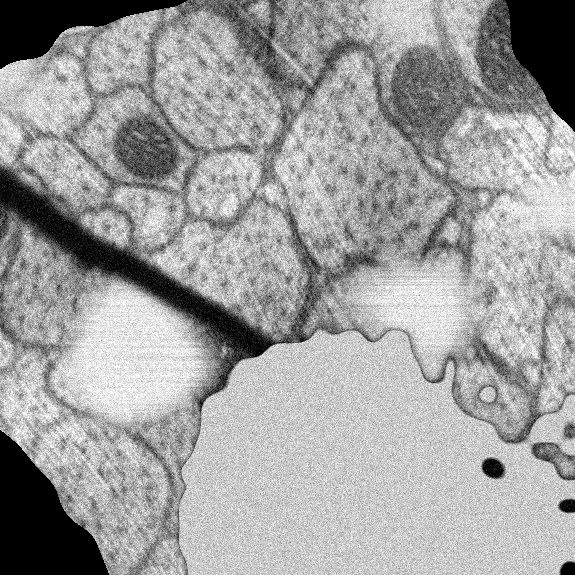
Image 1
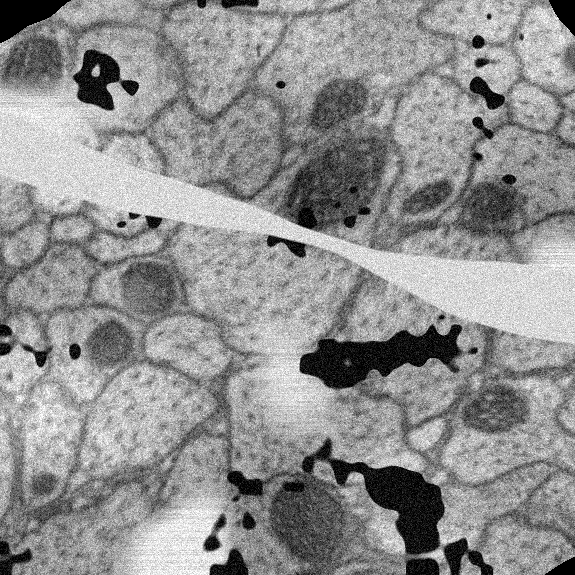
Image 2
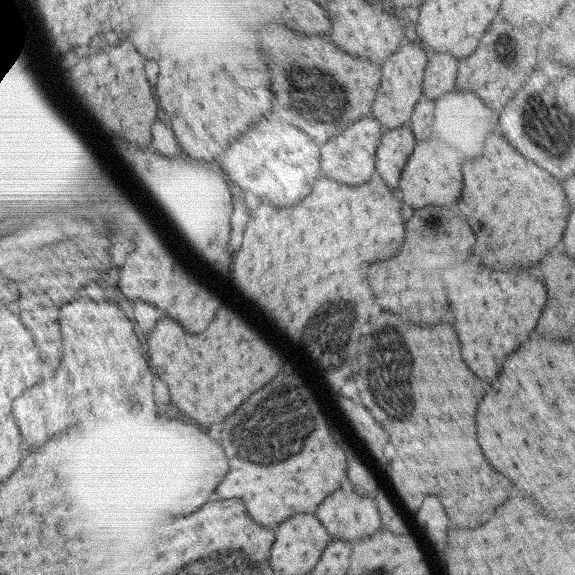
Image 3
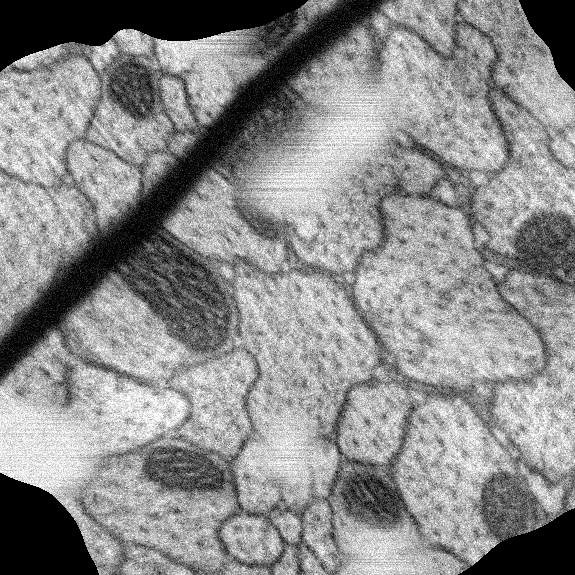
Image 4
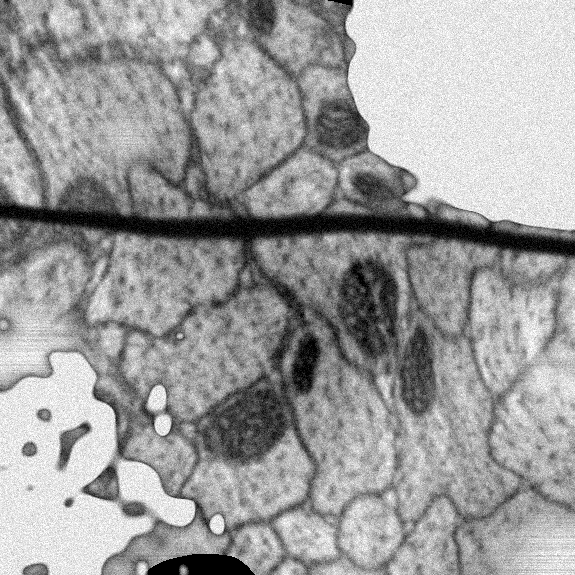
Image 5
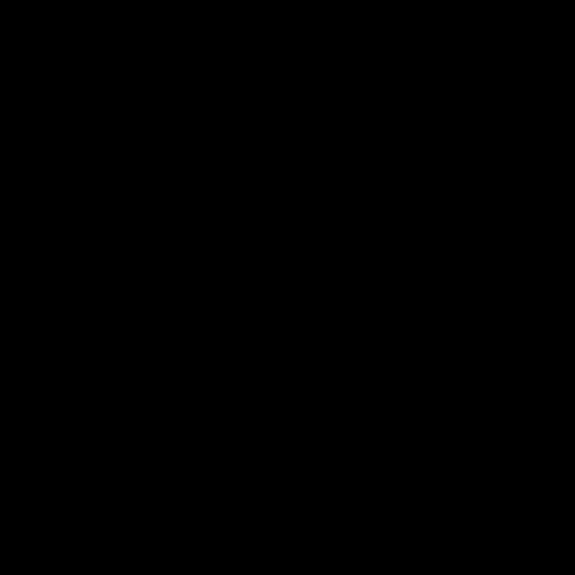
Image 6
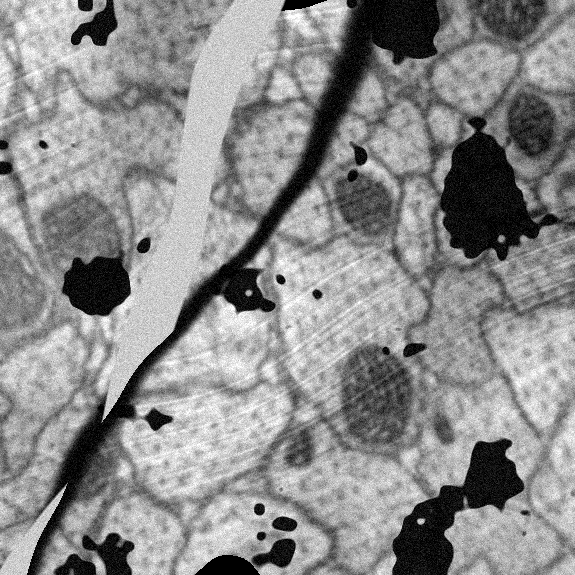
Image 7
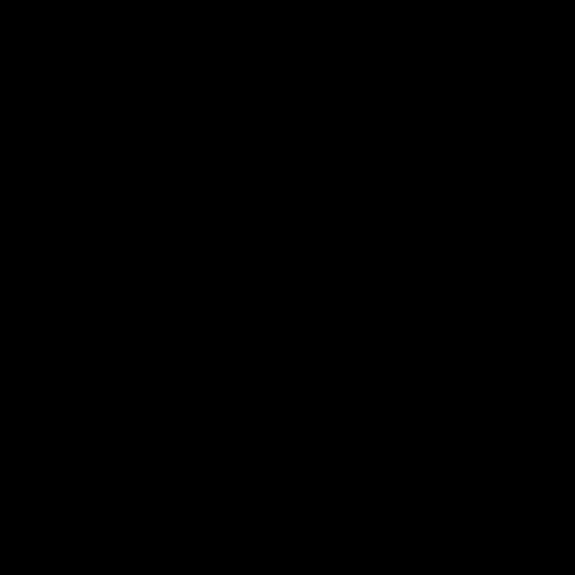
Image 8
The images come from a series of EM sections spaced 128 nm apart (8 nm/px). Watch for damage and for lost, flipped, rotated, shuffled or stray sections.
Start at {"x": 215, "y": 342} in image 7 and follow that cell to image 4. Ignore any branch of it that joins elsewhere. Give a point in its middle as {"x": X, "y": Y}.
{"x": 446, "y": 325}

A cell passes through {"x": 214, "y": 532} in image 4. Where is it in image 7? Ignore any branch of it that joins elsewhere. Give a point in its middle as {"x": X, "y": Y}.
{"x": 535, "y": 257}

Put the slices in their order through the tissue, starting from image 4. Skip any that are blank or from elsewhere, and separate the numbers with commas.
4, 1, 3, 5, 2, 7

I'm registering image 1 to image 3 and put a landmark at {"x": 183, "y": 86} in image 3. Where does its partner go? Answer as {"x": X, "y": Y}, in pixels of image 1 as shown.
{"x": 249, "y": 108}

